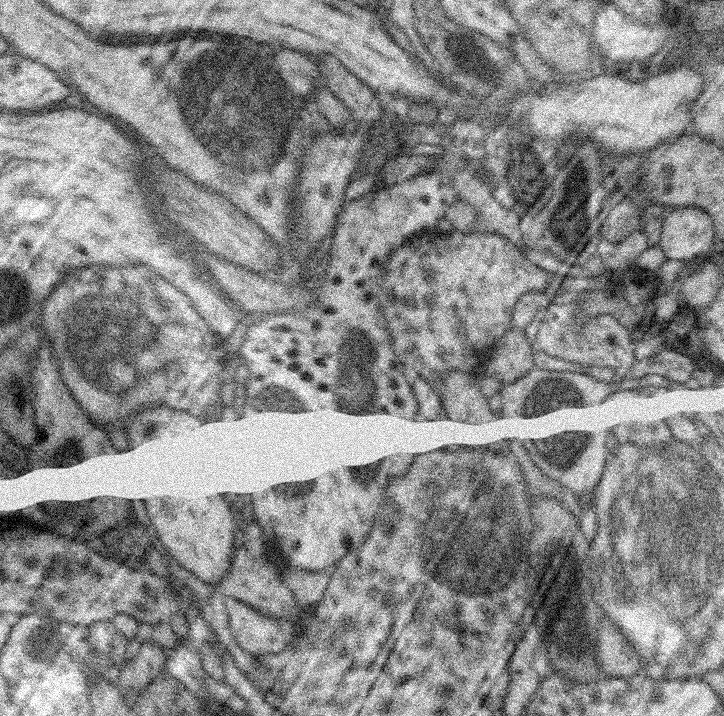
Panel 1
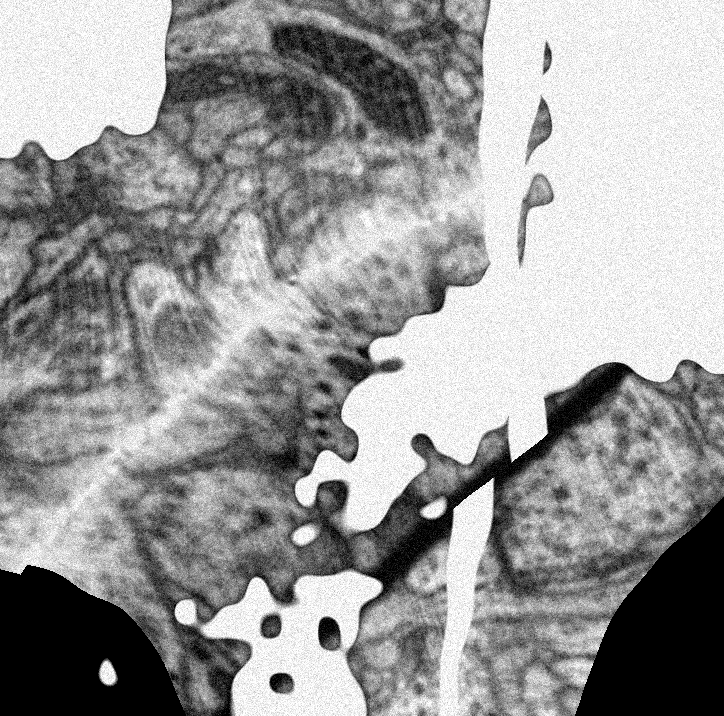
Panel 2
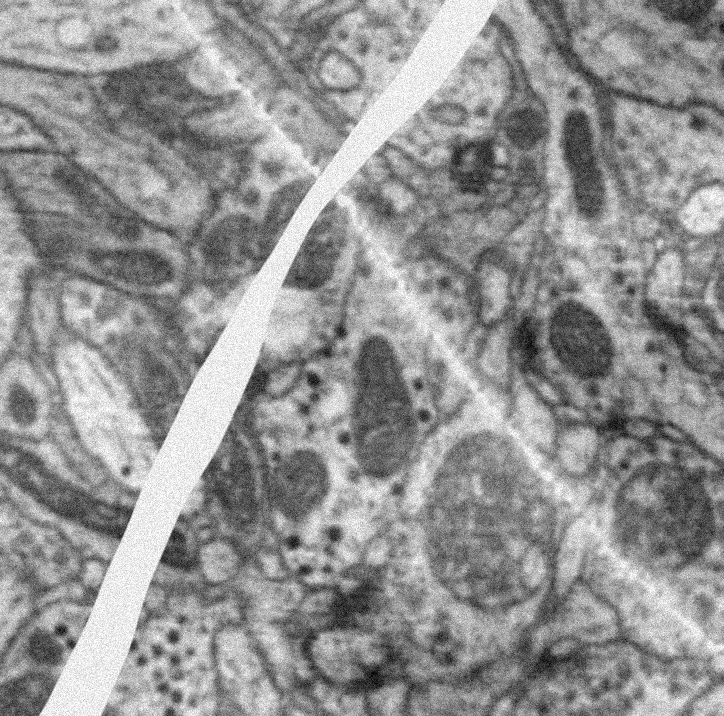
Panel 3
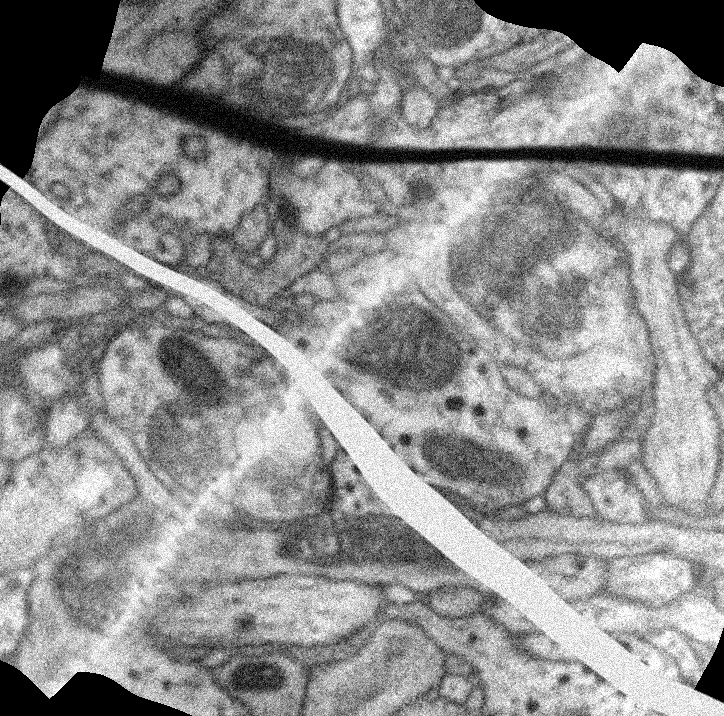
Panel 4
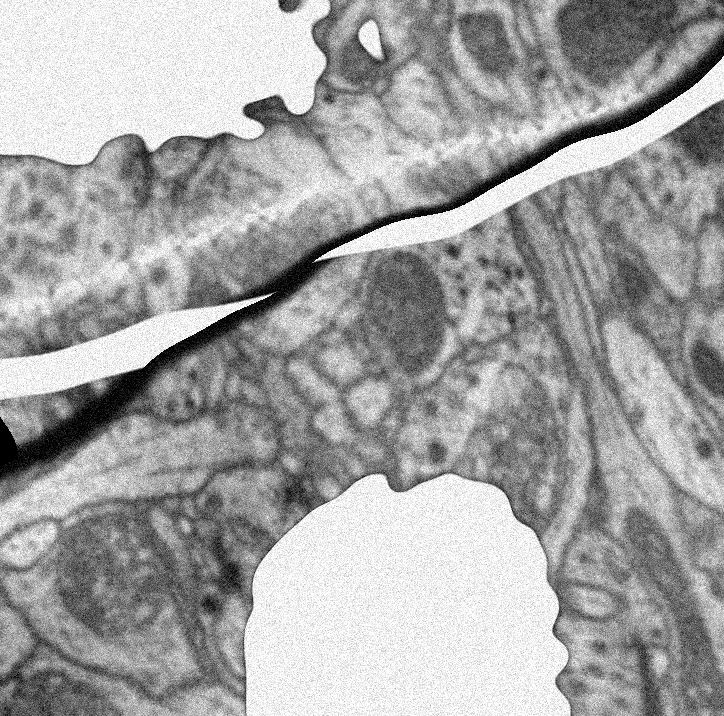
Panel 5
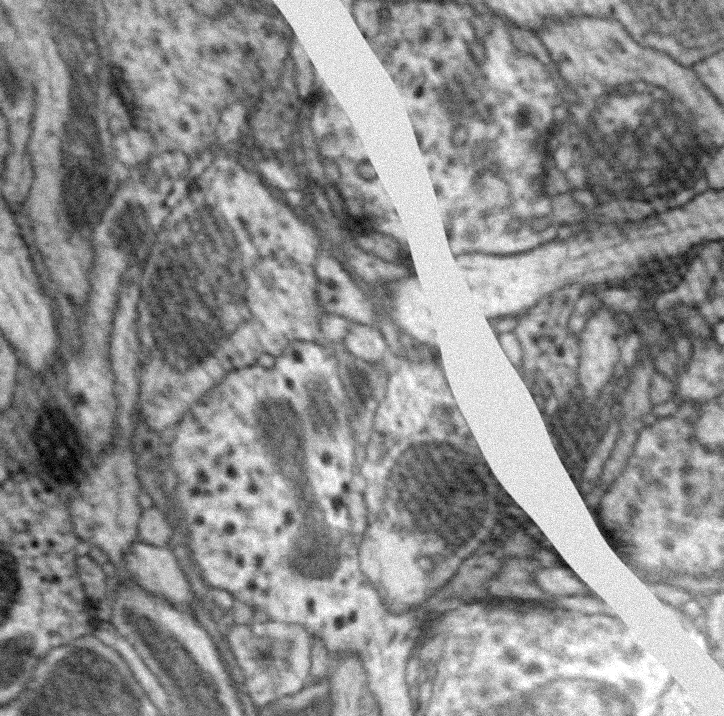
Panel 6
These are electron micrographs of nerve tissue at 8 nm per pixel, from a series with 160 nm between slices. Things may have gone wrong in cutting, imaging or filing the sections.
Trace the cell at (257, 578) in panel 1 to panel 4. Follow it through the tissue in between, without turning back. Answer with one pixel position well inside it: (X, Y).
(450, 600)

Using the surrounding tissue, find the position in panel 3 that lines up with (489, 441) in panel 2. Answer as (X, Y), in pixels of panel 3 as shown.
(424, 496)

